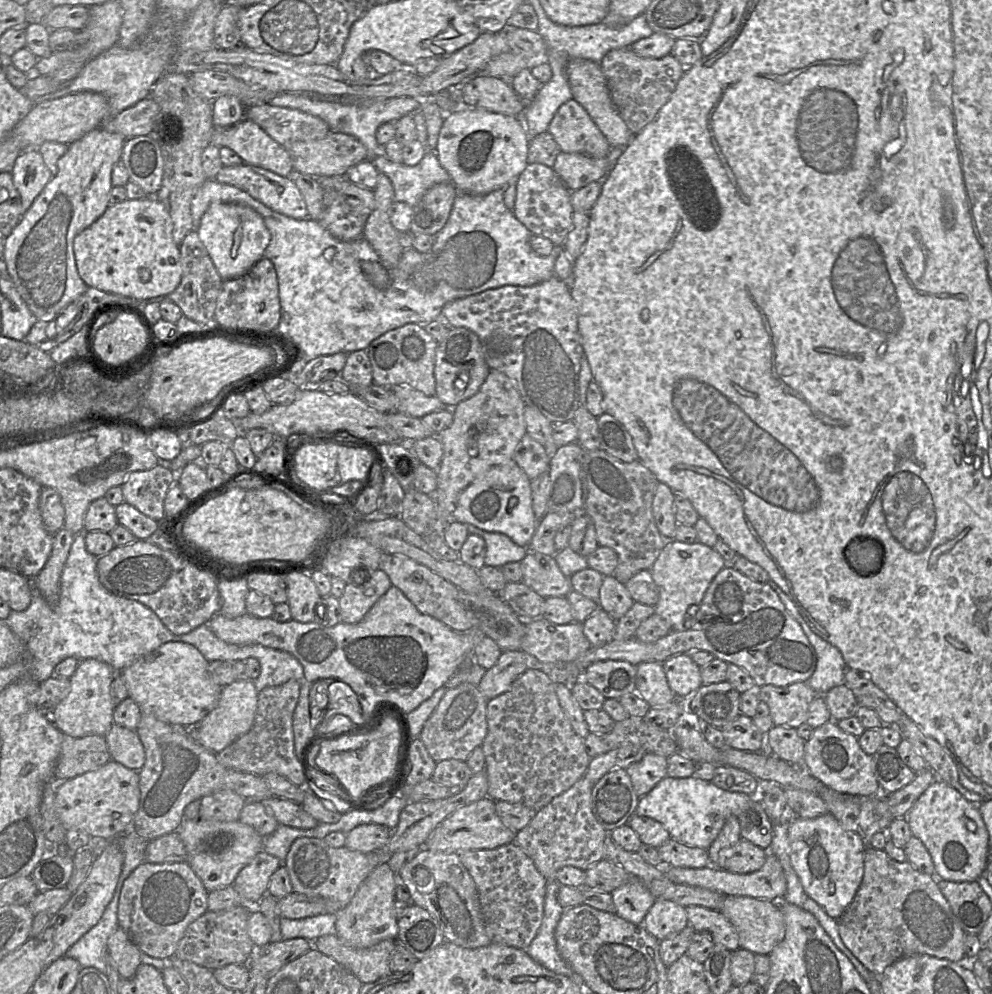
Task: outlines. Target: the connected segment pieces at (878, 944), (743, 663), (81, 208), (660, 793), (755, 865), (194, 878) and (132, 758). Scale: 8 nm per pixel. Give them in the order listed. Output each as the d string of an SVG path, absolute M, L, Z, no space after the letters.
M867 847L864 854L864 875L856 895L838 919L839 935L846 948L874 976L901 958L924 954L958 963L965 955L964 938L951 906L941 893L933 876L915 869L907 860L898 862L883 850Z
M726 565L712 580L697 607L690 607L685 614L684 630L671 630L666 636L652 643L645 643L635 637L591 646L573 662L541 663L529 657L529 668L541 670L554 683L572 685L582 679L584 670L597 661L622 660L635 666L643 662L664 663L668 658L693 651L712 653L716 659L735 664L745 670L754 680L756 688L764 685L788 686L796 682L806 682L816 668L816 653L803 632L800 624L790 615L778 594L767 583L760 583L745 576L731 565Z
M102 126L68 145L66 153L58 160L57 174L46 184L11 234L4 239L3 260L8 273L18 293L37 320L53 320L60 310L75 301L88 288L78 274L73 241L76 235L102 216L110 205L112 169L121 159L126 140L120 134L107 131Z
M665 777L646 795L640 797L635 814L659 821L671 839L679 843L709 849L730 816L739 816L757 795L732 792L717 787L711 781L697 777Z
M741 839L735 847L727 851L723 869L739 874L755 872L765 864L767 855L768 851Z
M187 862L140 864L123 883L118 923L141 952L159 959L174 957L187 926L207 910L209 892Z
M113 724L104 737L111 760L137 772L142 768L145 751L135 730Z

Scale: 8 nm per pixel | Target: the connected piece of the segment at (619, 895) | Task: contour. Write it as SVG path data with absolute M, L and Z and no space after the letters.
M632 878L611 894L616 907L615 913L636 925L643 924L646 914L657 900L646 883L638 878Z

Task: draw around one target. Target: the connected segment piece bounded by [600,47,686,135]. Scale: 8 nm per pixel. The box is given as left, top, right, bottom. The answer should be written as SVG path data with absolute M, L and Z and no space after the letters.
M630 47L609 51L602 58L600 66L605 76L612 102L633 135L639 133L646 125L655 119L659 110L670 99L686 68L672 53L662 58L645 58L635 54Z

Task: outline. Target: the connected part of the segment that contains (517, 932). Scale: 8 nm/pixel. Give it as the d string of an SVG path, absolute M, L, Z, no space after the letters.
M514 842L495 849L459 850L456 853L476 884L485 930L491 941L526 949L541 926L549 880Z

